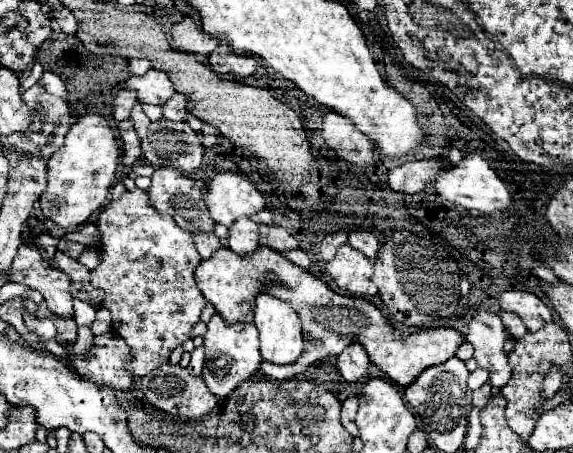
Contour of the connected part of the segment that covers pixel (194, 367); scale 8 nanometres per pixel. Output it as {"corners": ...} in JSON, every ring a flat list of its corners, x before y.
{"corners":[[204,346,196,347,191,352,191,359,187,369,192,373,194,376,199,376,202,372,203,365,205,359,205,348]]}

